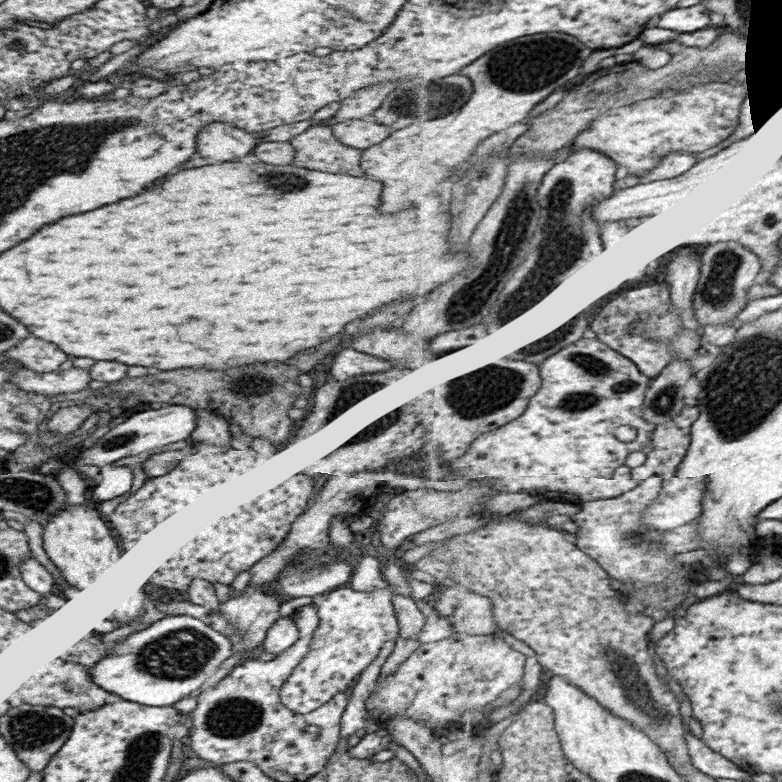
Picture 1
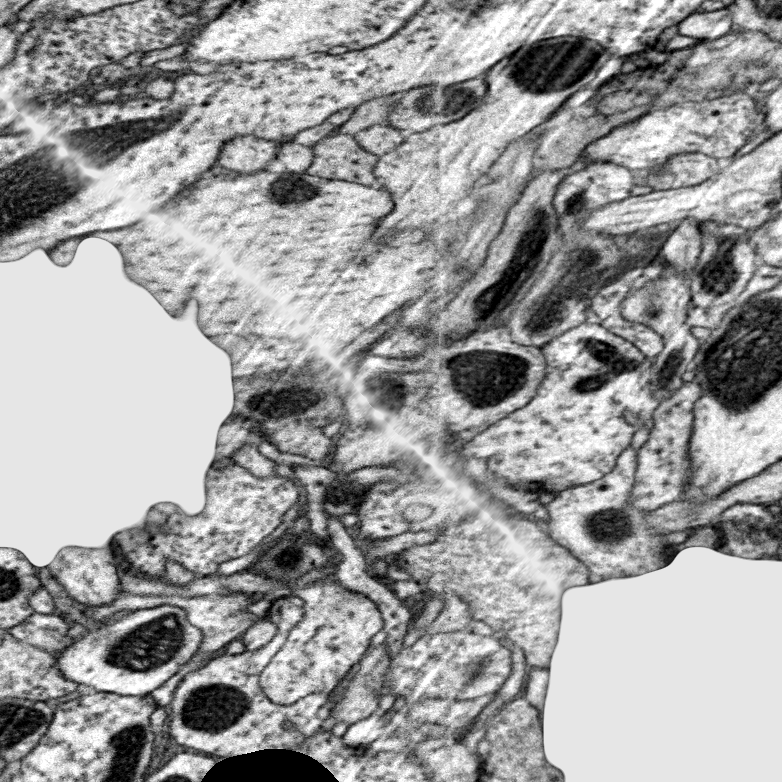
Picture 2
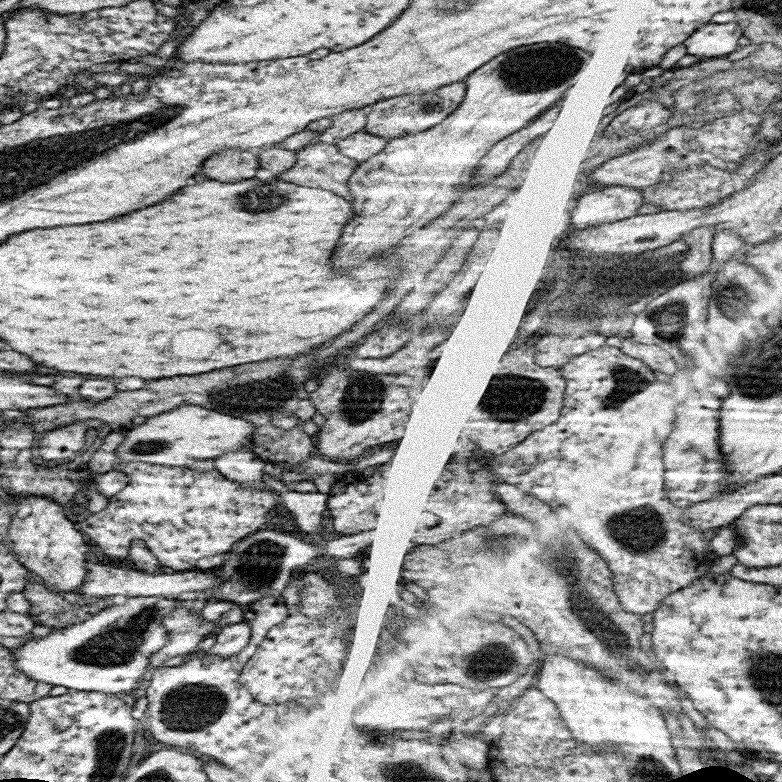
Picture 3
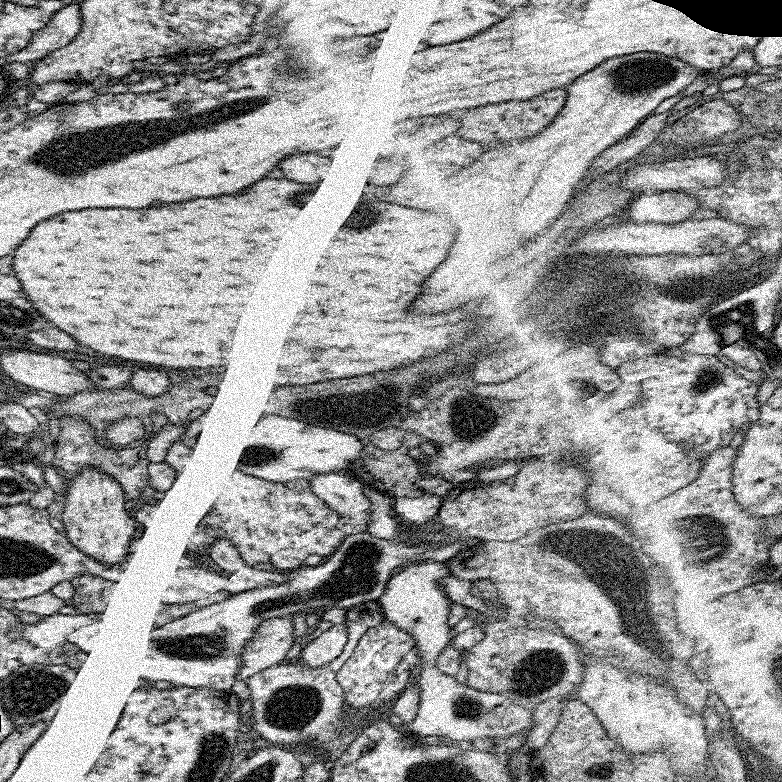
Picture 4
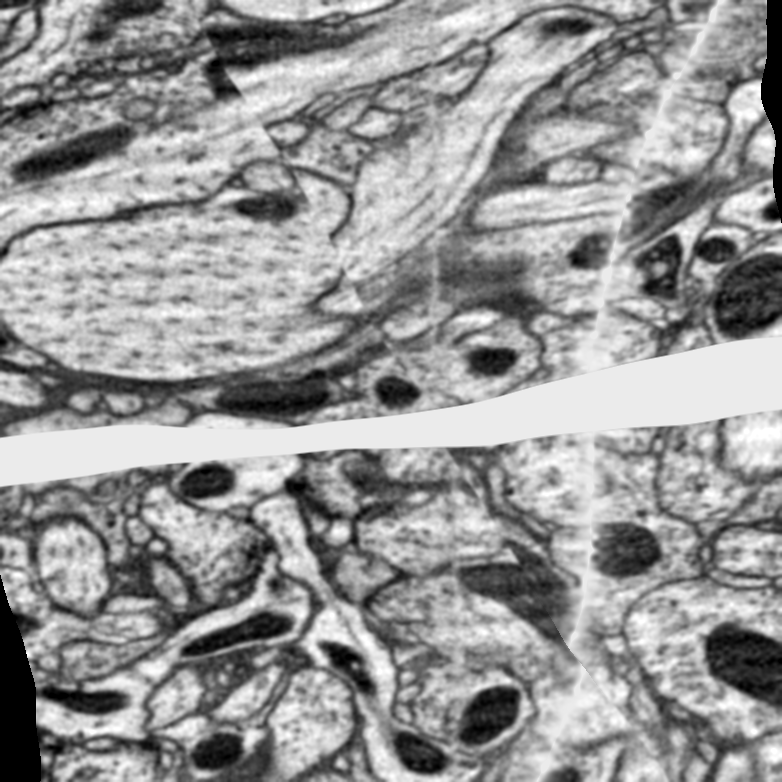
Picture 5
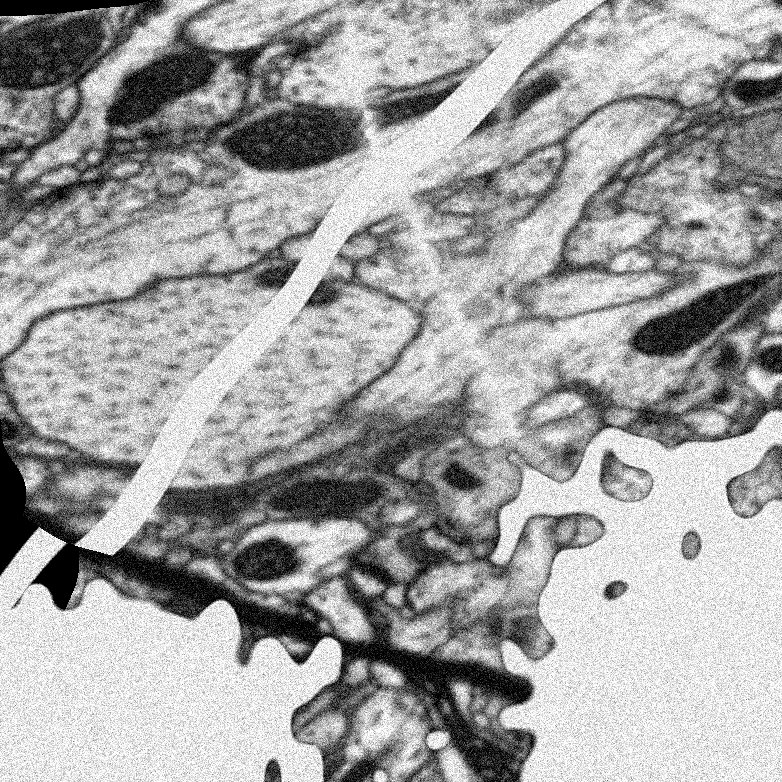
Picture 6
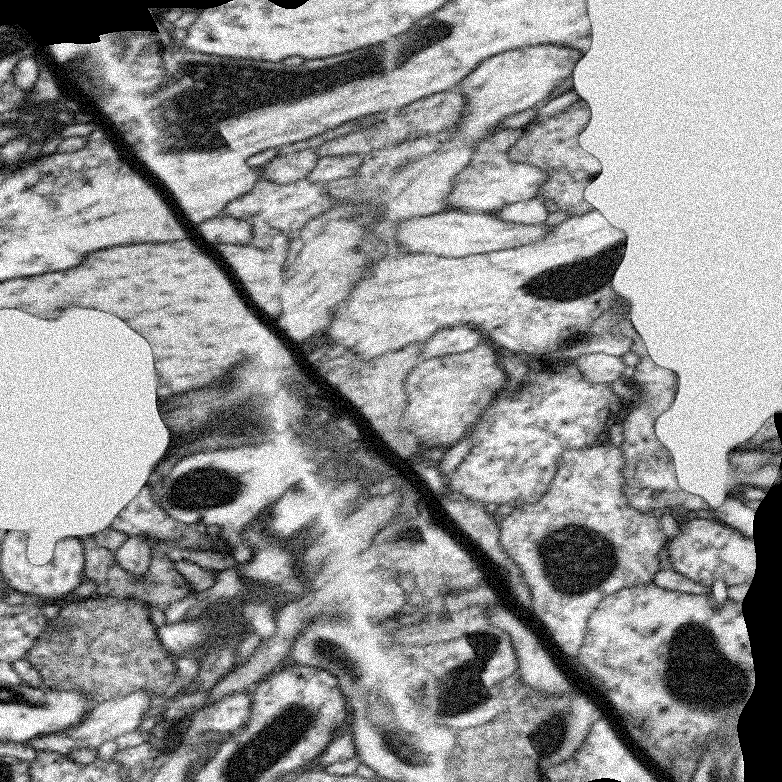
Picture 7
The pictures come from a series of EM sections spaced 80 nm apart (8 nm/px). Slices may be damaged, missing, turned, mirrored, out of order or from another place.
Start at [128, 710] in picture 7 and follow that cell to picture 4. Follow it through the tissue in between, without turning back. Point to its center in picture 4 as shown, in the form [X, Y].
[275, 637]

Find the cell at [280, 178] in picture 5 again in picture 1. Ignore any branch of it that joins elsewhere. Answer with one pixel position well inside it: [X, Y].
[225, 144]

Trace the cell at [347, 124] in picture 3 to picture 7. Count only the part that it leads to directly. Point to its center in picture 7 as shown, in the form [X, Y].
[288, 168]

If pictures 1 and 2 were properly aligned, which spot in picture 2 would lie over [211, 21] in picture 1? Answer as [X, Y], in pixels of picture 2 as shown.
[227, 25]

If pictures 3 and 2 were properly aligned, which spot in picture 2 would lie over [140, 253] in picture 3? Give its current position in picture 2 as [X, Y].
[175, 257]

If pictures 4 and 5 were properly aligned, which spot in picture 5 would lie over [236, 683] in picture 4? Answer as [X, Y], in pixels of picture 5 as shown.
[157, 733]

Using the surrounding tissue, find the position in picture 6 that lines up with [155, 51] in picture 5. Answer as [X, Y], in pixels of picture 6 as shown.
[190, 126]

